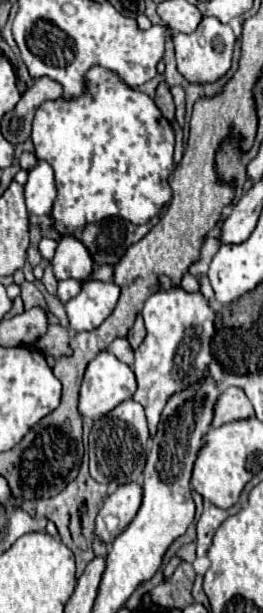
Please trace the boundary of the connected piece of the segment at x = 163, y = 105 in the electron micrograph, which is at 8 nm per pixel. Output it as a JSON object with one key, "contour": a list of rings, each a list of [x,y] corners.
{"contour":[[[161,81],[159,87],[157,87],[155,103],[157,103],[159,111],[165,115],[167,121],[173,121],[173,119],[175,119],[175,105],[173,105],[173,97],[171,97],[169,87],[167,87],[163,81]]]}

